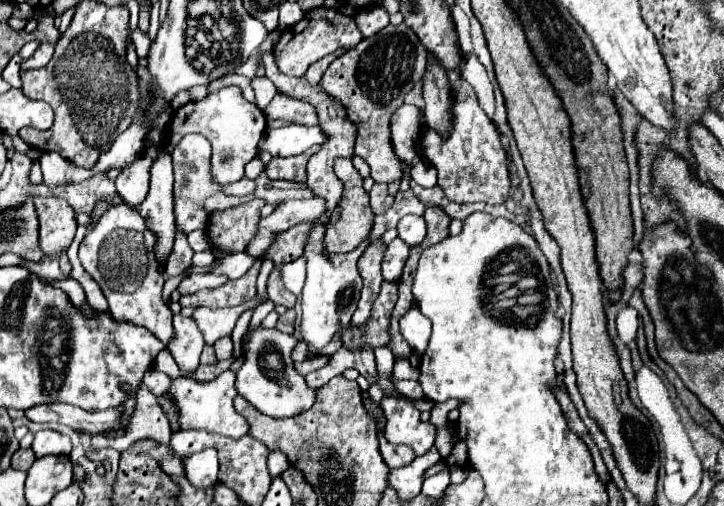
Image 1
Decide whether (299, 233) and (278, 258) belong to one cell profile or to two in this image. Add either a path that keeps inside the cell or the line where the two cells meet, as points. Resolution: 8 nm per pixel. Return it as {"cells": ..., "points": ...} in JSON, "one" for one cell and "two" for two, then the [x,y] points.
{"cells":"one","points":[[295,245],[278,257]]}

